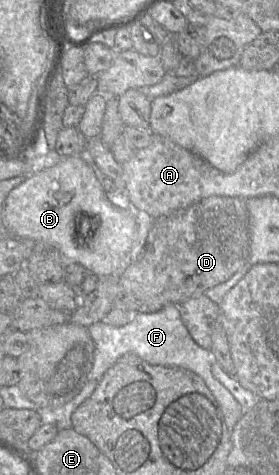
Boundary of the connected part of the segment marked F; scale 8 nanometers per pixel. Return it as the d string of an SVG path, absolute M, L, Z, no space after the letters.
M168 305L160 311L152 313L138 313L122 327L99 321L91 325L88 330L95 346L94 362L89 380L100 381L106 371L120 357L125 354L135 354L151 365L180 367L201 377L220 406L230 432L246 412L229 390L213 376L212 365L215 362L211 350L202 348L194 341L181 318L179 305Z

